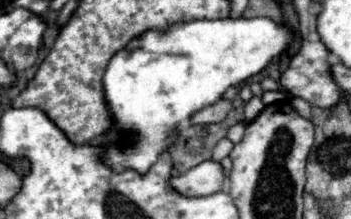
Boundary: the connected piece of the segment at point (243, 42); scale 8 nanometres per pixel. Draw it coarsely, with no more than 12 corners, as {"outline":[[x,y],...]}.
{"outline":[[225,17],[149,29],[101,79],[103,163],[145,175],[181,121],[289,47]]}

